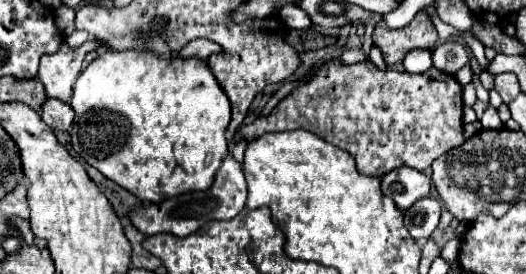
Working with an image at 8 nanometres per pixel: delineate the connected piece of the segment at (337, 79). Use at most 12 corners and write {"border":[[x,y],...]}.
{"border":[[325,62],[235,140],[309,130],[361,174],[465,142],[455,76]]}

